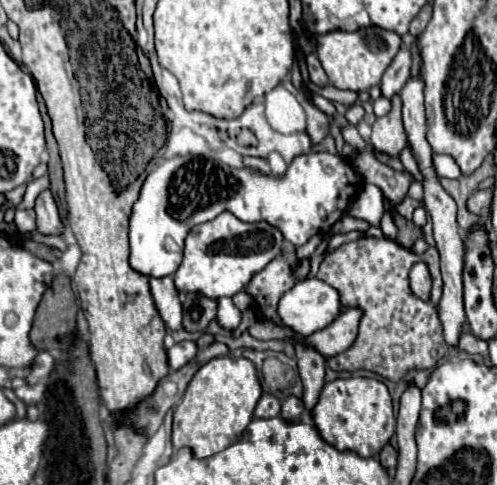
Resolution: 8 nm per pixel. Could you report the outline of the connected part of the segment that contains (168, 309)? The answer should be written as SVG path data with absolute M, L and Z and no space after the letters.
M150 277L150 289L152 289L156 309L164 319L164 323L172 331L182 329L182 305L178 299L178 291L174 289L172 277L160 277L160 279Z

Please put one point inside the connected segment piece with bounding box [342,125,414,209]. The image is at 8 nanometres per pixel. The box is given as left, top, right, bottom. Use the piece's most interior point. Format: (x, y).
(395, 185)

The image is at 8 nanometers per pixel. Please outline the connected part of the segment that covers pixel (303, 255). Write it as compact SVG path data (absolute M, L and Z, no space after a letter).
M314 235L306 245L302 245L302 247L298 247L296 249L296 253L298 253L298 257L300 259L308 259L316 249L318 249L318 245L322 243L322 237L320 235Z

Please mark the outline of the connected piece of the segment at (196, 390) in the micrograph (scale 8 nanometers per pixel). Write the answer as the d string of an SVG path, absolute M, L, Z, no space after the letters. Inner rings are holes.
M216 357L216 359L208 361L206 365L202 365L198 369L194 379L186 387L182 403L174 411L174 427L172 427L174 449L190 447L196 459L206 459L206 457L212 457L214 453L226 449L242 435L242 431L252 421L252 413L254 413L254 407L256 407L260 395L262 395L262 387L260 387L256 367L252 361L248 361L244 357L240 357L238 361L232 361L228 357Z

